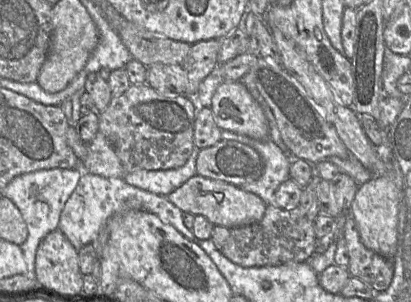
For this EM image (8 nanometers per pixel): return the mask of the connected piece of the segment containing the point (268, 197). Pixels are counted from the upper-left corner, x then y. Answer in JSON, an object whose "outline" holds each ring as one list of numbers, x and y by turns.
{"outline":[[222,131,221,140,234,140,248,145,263,158,264,170,260,178,239,187,257,195,266,205,273,205,275,191,281,183,289,179,289,168,293,157,283,153,270,138,259,141,233,132]]}

